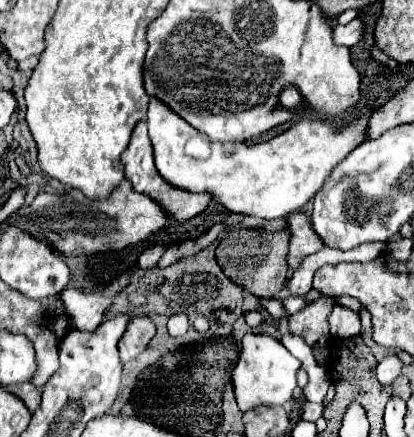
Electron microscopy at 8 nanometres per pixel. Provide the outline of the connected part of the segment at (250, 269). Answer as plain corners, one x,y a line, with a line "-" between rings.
232,230
222,236
216,248
216,260
224,274
256,298
276,298
286,286
286,254
288,254
288,230
282,232
264,232
264,230

